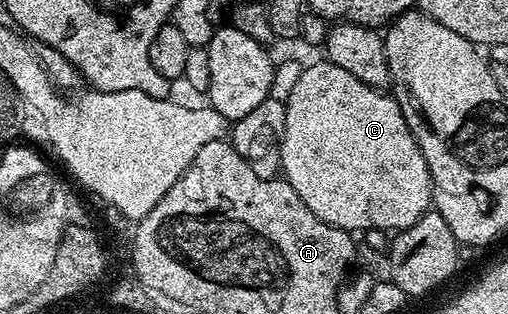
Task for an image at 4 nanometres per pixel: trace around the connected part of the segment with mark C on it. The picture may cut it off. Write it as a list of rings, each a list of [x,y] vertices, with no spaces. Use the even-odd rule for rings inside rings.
[[[322,62],[322,64],[313,64],[310,68],[307,66],[301,68],[298,82],[287,93],[285,113],[287,114],[287,126],[281,143],[281,172],[284,179],[288,180],[289,185],[295,190],[295,194],[299,194],[299,198],[303,198],[307,210],[311,210],[311,214],[315,214],[315,218],[336,228],[341,228],[347,233],[361,234],[370,228],[382,230],[410,228],[412,224],[419,222],[423,213],[430,211],[433,202],[433,179],[427,170],[423,150],[419,150],[405,121],[404,112],[388,91],[373,88],[367,82],[361,82],[359,78],[355,78],[355,74],[347,74],[347,70],[343,70],[339,66]]]

